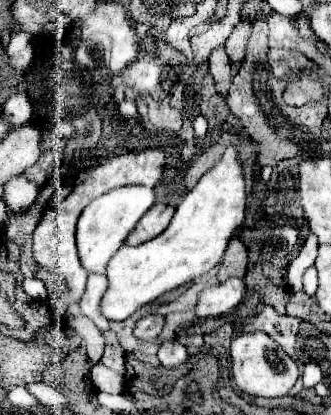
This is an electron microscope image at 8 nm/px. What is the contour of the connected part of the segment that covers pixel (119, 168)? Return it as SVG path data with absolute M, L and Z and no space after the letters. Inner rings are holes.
M149 148L149 150L141 150L141 152L113 156L113 158L105 160L103 164L99 164L91 170L85 170L83 182L73 184L69 190L59 188L53 194L53 198L49 200L49 204L45 206L41 220L39 220L37 228L33 230L33 256L35 256L37 264L53 274L59 274L67 282L67 288L75 296L81 296L85 290L85 282L87 282L87 270L81 266L77 246L75 246L75 226L77 226L77 218L79 218L81 210L97 196L101 196L113 188L119 188L119 186L129 186L129 184L155 186L161 180L163 172L165 172L165 154L161 150Z

